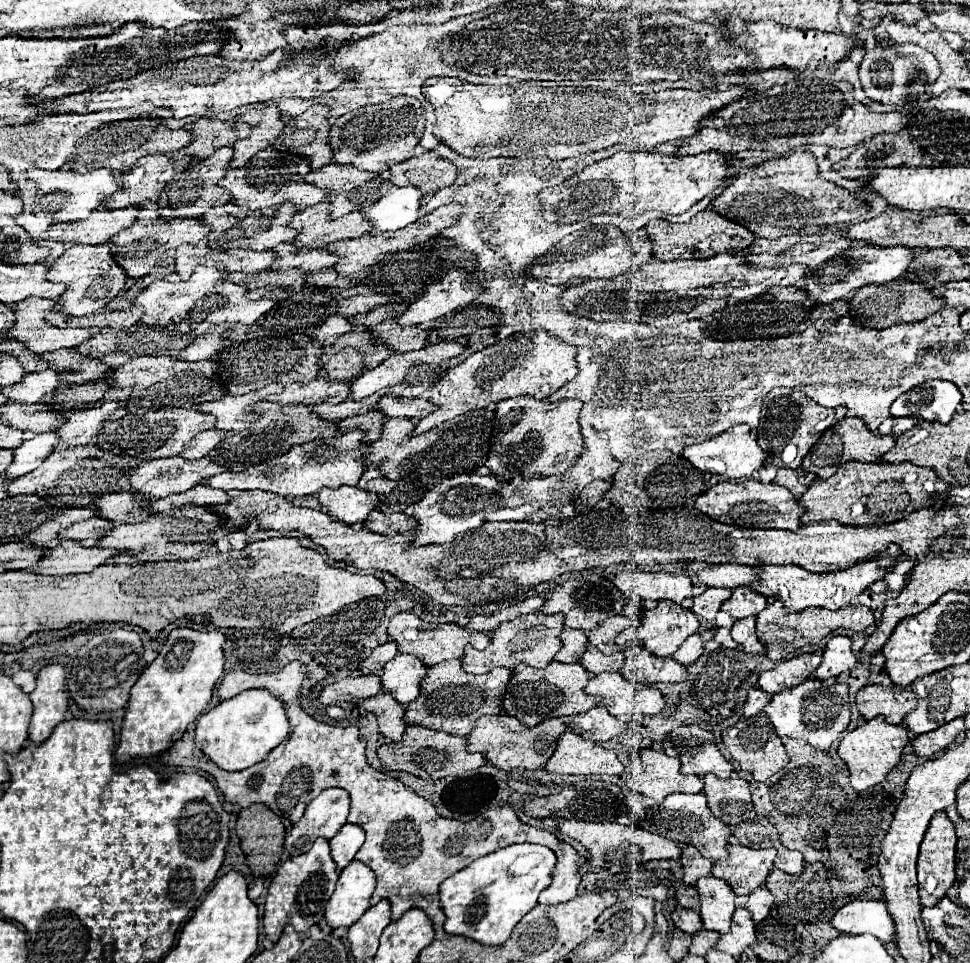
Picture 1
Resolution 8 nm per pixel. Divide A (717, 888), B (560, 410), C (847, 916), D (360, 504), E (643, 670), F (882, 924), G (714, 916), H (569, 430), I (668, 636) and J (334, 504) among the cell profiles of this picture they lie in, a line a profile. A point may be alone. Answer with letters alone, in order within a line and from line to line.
A G
B H
C F
D J
E
I

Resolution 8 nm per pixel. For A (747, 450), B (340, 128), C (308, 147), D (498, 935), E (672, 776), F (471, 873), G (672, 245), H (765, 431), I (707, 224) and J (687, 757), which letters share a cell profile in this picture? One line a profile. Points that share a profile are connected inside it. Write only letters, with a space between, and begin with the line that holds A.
A
B
C
D F
E
G I
H
J

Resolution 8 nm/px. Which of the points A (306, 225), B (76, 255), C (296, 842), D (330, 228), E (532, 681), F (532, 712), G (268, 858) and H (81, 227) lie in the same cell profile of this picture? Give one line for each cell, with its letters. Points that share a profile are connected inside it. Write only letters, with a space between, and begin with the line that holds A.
A D
B
C
E F
G
H

